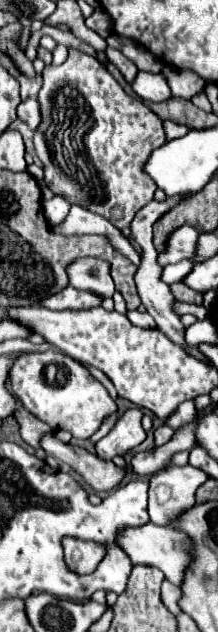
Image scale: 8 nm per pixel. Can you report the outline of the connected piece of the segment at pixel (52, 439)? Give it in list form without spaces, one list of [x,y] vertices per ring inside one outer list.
[[[48,432],[40,438],[40,446],[44,448],[44,452],[48,452],[50,456],[66,462],[68,466],[72,466],[78,474],[82,474],[82,478],[96,490],[96,492],[106,492],[112,490],[114,486],[118,486],[118,482],[124,478],[126,470],[118,468],[114,462],[110,460],[100,460],[96,454],[80,448],[80,446],[72,446],[72,444],[64,444],[56,438],[54,432]]]

